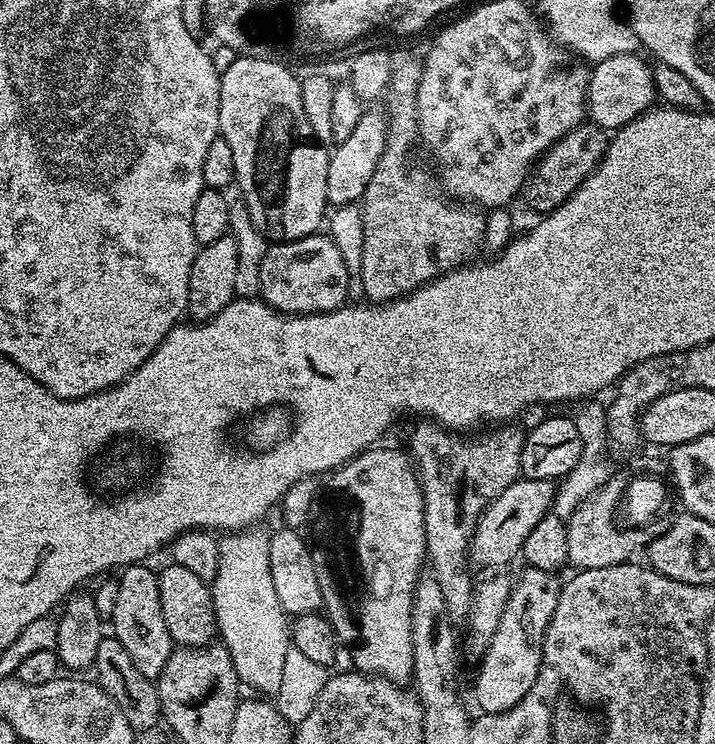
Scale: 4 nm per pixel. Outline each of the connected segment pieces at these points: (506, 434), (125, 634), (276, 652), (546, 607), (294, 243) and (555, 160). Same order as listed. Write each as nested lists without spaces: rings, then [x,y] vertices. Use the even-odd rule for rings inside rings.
[[[424,418],[421,419],[419,422],[416,422],[416,425],[412,428],[412,433],[408,436],[408,445],[406,445],[407,451],[410,453],[410,459],[415,467],[416,470],[416,479],[420,481],[420,489],[422,490],[422,494],[424,495],[424,529],[426,530],[426,560],[429,565],[433,564],[436,569],[434,569],[434,575],[436,577],[436,581],[438,582],[438,586],[442,588],[442,594],[444,595],[444,598],[446,600],[446,606],[448,607],[448,615],[452,618],[457,618],[456,616],[460,616],[460,618],[467,617],[468,613],[472,611],[472,597],[474,595],[474,583],[472,584],[472,576],[470,573],[468,573],[468,568],[470,569],[470,549],[472,546],[472,535],[474,534],[474,530],[478,526],[478,522],[480,521],[480,515],[483,514],[487,508],[490,506],[490,502],[494,502],[494,498],[498,498],[498,494],[502,494],[502,490],[506,490],[506,486],[510,486],[512,483],[515,482],[515,480],[521,479],[522,473],[520,470],[520,459],[522,458],[522,446],[524,445],[524,437],[525,433],[523,431],[519,432],[518,429],[512,428],[516,426],[496,426],[493,427],[491,430],[485,431],[483,434],[485,436],[480,436],[477,438],[477,440],[468,440],[472,439],[469,438],[467,435],[464,434],[457,434],[449,429],[441,428],[439,424]]]
[[[147,563],[127,565],[119,573],[118,600],[110,619],[111,635],[116,637],[122,646],[126,646],[126,654],[134,661],[134,666],[146,678],[155,681],[162,674],[174,645],[170,638],[170,630],[166,630],[166,622],[162,618],[162,598],[158,594],[158,575],[148,569]]]
[[[253,526],[245,528],[242,532],[230,532],[227,533],[219,541],[220,557],[218,558],[218,570],[216,571],[215,580],[211,581],[210,587],[212,590],[212,601],[214,602],[214,614],[216,615],[216,630],[219,639],[226,646],[230,658],[234,662],[234,670],[236,671],[236,677],[241,682],[241,685],[245,689],[253,688],[253,693],[256,694],[275,694],[281,685],[282,681],[282,666],[285,665],[285,655],[288,646],[290,645],[290,620],[286,615],[282,602],[278,602],[278,593],[274,590],[274,581],[270,579],[270,546],[268,545],[269,533],[263,532],[263,527]]]
[[[525,567],[520,581],[515,581],[514,587],[509,591],[508,601],[500,615],[498,626],[494,630],[492,640],[488,644],[482,659],[479,661],[480,673],[476,676],[476,704],[481,713],[505,712],[513,708],[534,686],[534,678],[538,678],[542,646],[544,645],[544,632],[548,628],[550,618],[554,614],[554,606],[558,606],[558,598],[562,587],[561,581],[553,573],[543,572],[537,568]]]
[[[317,234],[267,245],[261,264],[259,295],[265,304],[279,312],[332,312],[335,308],[345,307],[349,299],[348,283],[350,277],[342,250],[338,250],[331,235]]]
[[[591,122],[579,124],[570,130],[550,150],[536,161],[526,185],[528,204],[536,214],[547,214],[555,210],[557,204],[566,202],[568,196],[573,196],[582,186],[582,182],[595,170],[600,159],[608,152],[609,133]]]

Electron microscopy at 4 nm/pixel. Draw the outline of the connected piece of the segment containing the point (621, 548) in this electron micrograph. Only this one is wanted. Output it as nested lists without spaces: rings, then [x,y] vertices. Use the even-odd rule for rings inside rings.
[[[636,460],[633,464],[625,466],[621,472],[613,471],[608,481],[592,496],[582,501],[574,510],[571,517],[566,520],[568,526],[568,564],[573,569],[598,570],[602,566],[614,566],[633,559],[632,551],[635,548],[643,549],[654,538],[658,538],[672,525],[673,517],[660,516],[656,510],[650,511],[642,517],[640,524],[632,524],[627,528],[620,524],[620,503],[628,492],[628,487],[635,482],[636,476],[652,486],[659,484],[660,480],[652,473],[652,468],[644,460]]]

